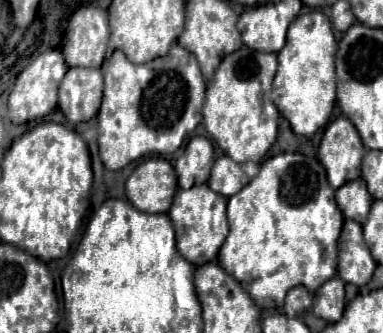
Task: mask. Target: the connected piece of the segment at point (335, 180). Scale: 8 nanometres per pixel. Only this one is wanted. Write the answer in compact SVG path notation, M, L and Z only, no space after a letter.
M334 119L322 135L318 147L318 159L328 173L328 181L334 189L342 183L360 177L360 161L366 153L356 127L346 119Z

